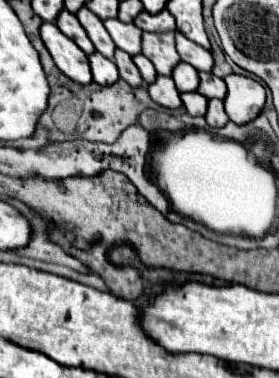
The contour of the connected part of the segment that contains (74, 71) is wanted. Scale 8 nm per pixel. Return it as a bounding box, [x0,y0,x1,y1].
[41,22,91,84]

